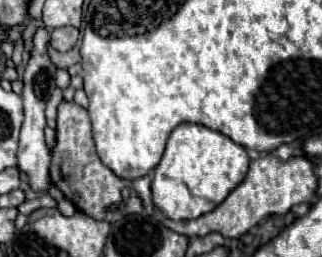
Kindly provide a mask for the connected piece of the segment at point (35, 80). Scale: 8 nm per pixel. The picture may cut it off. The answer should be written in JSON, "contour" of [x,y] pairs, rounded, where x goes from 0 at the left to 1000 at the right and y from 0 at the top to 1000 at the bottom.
{"contour":[[[118,105],[99,152],[99,198],[93,230],[75,268],[75,354],[68,354],[68,393],[75,393],[75,479],[62,510],[62,580],[56,580],[56,650],[93,689],[93,728],[106,743],[143,743],[149,735],[149,665],[155,665],[155,580],[143,572],[137,549],[137,502],[143,502],[143,393],[155,362],[174,346],[168,300],[174,300],[174,253],[149,222],[149,160],[155,160],[155,121],[143,105]]]}

